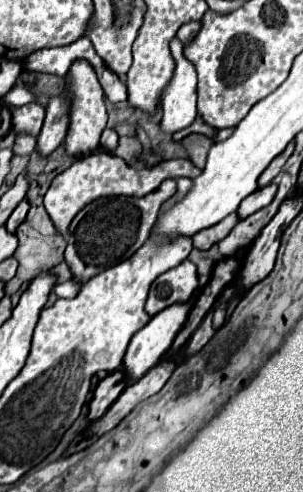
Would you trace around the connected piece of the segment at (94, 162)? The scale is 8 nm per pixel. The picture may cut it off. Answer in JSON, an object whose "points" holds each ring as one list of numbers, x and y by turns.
{"points":[[95,153,91,157,83,157,77,159,69,169,60,173,53,179,47,193,45,193,45,211,49,213,51,221,55,223,59,233,67,233,69,223,73,221,73,217,91,201,95,201,97,197,111,197,111,195,127,195,127,197,143,197,147,193,151,193,153,189,157,189,165,179,173,177,197,177,201,173,201,169,197,169,189,159,171,159,171,161,163,161,159,165,155,165,153,169,133,169,131,165,127,165,121,157,113,155,113,153]]}

